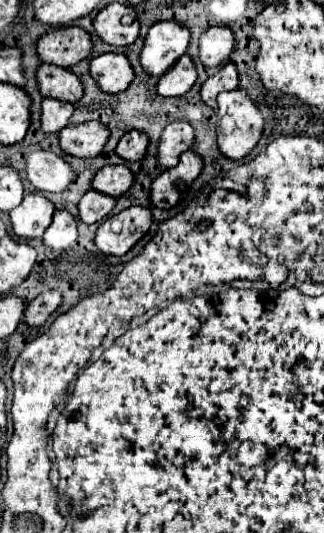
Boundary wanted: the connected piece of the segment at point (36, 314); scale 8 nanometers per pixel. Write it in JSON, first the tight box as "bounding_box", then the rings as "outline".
{"bounding_box":[25,290,61,326],"outline":[[[57,290],[43,292],[25,308],[25,322],[29,326],[41,326],[59,306],[61,306],[61,292]]]}

